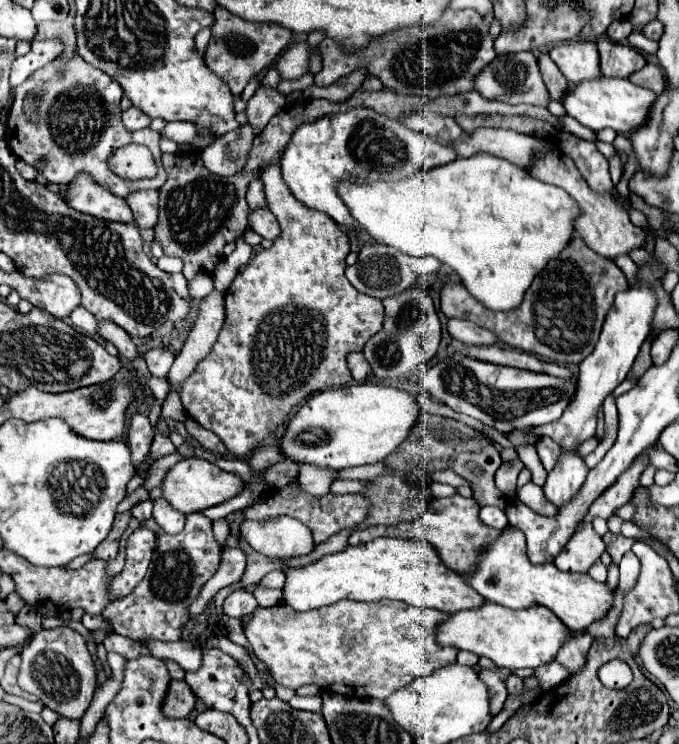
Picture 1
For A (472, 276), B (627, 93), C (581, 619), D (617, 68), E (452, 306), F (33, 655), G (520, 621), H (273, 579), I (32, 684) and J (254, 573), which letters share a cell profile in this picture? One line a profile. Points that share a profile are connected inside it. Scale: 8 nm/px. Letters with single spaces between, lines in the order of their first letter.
A
B
C
D
E
F I
G
H
J

